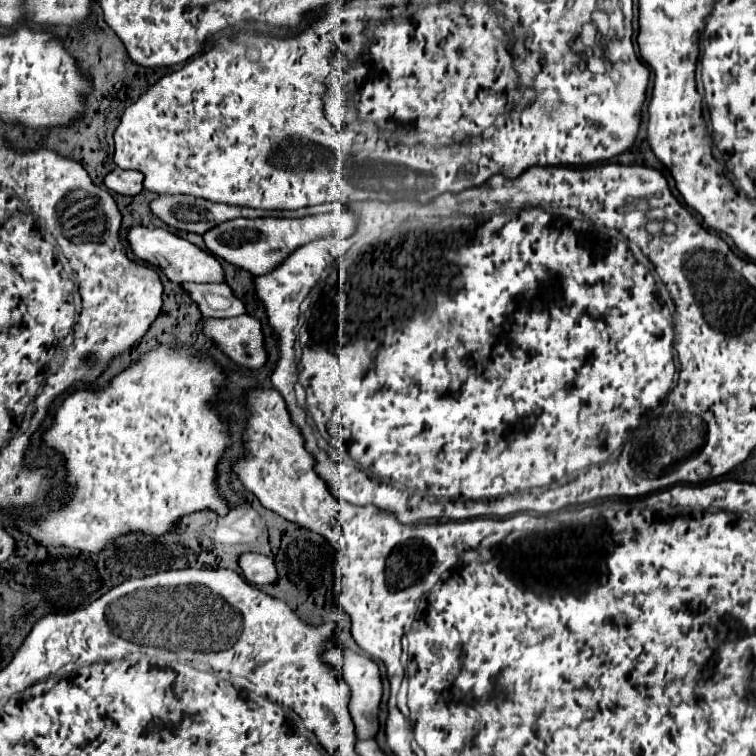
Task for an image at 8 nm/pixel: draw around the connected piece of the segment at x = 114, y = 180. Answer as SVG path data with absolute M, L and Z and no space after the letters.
M115 167L105 177L105 187L113 193L119 193L119 195L137 195L143 189L143 175L139 171Z

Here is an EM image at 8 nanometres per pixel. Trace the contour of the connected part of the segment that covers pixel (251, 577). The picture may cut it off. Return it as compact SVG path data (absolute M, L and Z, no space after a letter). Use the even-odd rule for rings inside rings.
M243 553L239 557L239 567L243 569L243 575L253 585L267 585L277 581L277 569L275 563L259 553Z

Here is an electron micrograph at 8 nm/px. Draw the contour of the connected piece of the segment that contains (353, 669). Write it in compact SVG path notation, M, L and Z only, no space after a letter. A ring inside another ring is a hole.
M331 647L329 651L323 653L325 661L331 663L333 667L337 667L343 673L343 679L349 683L351 687L351 717L353 723L357 727L357 737L361 739L373 739L379 731L379 705L381 705L381 697L383 697L383 683L381 683L381 673L379 667L373 659L369 659L367 655L349 651L349 649L341 649L341 647Z

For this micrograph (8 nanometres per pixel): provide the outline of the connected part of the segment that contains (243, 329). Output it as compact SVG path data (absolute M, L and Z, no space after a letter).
M251 315L205 319L205 335L211 337L227 357L243 367L261 369L267 361L261 323Z

